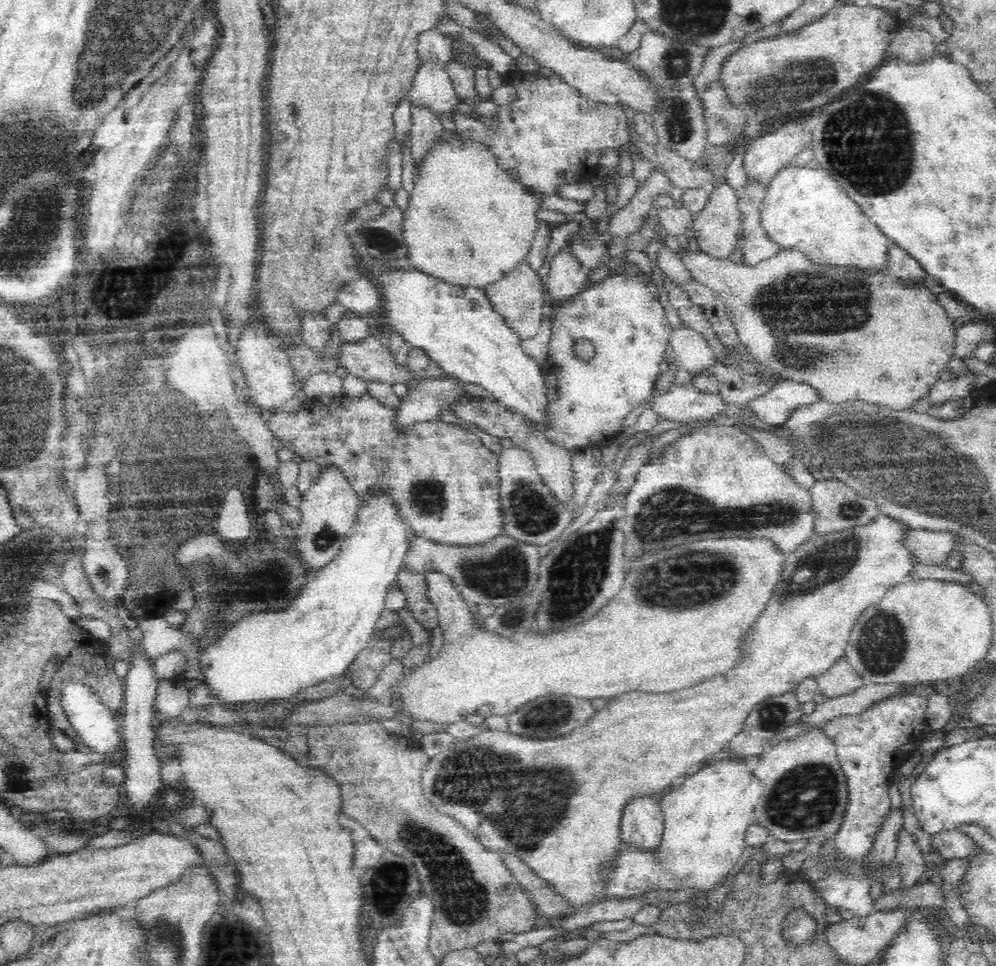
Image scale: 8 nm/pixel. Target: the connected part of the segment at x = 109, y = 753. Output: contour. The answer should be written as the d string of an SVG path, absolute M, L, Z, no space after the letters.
M74 681L64 683L61 691L62 707L78 736L95 752L105 753L108 760L112 757L122 757L120 720L110 715L110 710L102 705L96 691Z

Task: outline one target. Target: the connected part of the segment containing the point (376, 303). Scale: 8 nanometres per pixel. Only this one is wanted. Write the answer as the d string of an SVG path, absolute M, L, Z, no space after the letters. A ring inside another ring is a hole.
M372 276L347 282L338 293L339 304L359 318L376 308L382 308L382 301L381 290Z

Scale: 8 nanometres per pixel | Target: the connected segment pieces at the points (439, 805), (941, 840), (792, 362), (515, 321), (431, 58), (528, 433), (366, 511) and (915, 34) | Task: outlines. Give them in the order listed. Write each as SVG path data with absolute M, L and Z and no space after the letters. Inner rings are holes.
M880 513L876 520L865 524L864 526L855 526L848 530L840 530L838 532L830 532L828 534L814 533L805 543L800 546L794 554L786 560L784 570L782 570L782 578L778 582L778 586L772 592L772 598L764 610L764 614L758 618L758 622L754 622L754 626L746 632L744 636L744 644L740 648L740 656L738 662L734 662L734 666L730 666L730 670L723 671L722 674L714 674L710 678L706 678L706 682L702 680L700 684L682 688L682 690L674 690L674 692L640 692L640 690L630 690L624 694L620 694L614 698L609 698L604 709L596 711L590 722L582 728L576 728L574 732L569 732L562 738L530 738L524 734L514 734L508 731L495 731L492 729L486 732L480 732L464 741L454 742L454 746L444 752L440 752L430 759L426 770L422 773L422 786L426 798L440 812L451 816L462 823L470 832L473 832L478 840L490 851L507 852L520 857L528 866L544 880L548 882L549 887L554 888L556 894L566 897L574 907L582 907L583 905L595 904L595 899L604 888L604 881L600 877L600 864L604 860L612 860L619 852L622 846L620 836L620 820L622 816L622 808L626 806L626 802L634 796L656 796L659 797L663 792L669 789L675 778L679 776L687 776L695 768L703 764L704 760L710 754L716 754L722 751L722 748L742 730L744 722L748 714L763 700L768 697L774 697L786 694L788 691L794 691L798 688L798 684L807 678L818 678L823 672L826 672L840 657L844 657L845 648L850 638L852 624L856 624L856 620L860 618L860 614L874 602L880 602L883 596L898 582L904 582L909 578L913 568L913 557L910 551L903 550L904 535L907 529L898 521Z
M959 828L936 832L936 834L932 834L932 837L936 850L946 860L951 858L964 859L980 850L974 840Z
M684 242L679 248L681 261L691 273L691 278L702 283L714 291L714 299L722 299L725 303L726 313L738 333L738 341L748 348L747 359L758 366L766 366L774 370L774 376L779 379L790 379L798 383L806 383L818 393L818 400L839 405L844 401L866 401L874 405L882 405L895 411L903 411L912 408L916 400L926 397L929 390L940 379L940 372L948 368L948 362L954 358L957 328L953 320L948 318L946 310L936 301L936 295L926 285L904 280L890 275L882 268L878 270L864 270L857 266L832 266L812 262L806 255L795 248L781 249L772 258L766 258L756 266L746 266L742 263L735 264L730 259L714 258L700 250L692 251Z
M522 260L508 274L485 287L484 291L494 310L504 317L506 324L514 329L521 340L526 340L527 338L534 338L538 328L540 328L542 307L545 304L543 288L538 272L528 265L528 262Z
M432 29L419 34L418 56L422 62L437 62L447 65L454 59L468 59L474 70L484 61L479 55L472 52L463 52L455 46L456 39L450 35Z
M467 391L458 398L452 398L446 404L446 408L466 423L476 424L482 431L500 439L508 438L514 446L526 450L534 460L535 470L539 472L550 491L556 495L556 499L560 503L570 503L573 500L575 479L570 452L546 438L545 432L538 429L535 424L499 401L490 402L488 398L472 396Z
M380 496L359 502L355 525L350 528L337 557L313 574L286 608L240 618L232 628L222 630L214 642L198 650L198 666L204 675L201 682L205 682L222 702L246 704L256 700L290 698L308 686L342 677L375 633L374 626L385 609L387 592L396 584L397 576L404 568L409 538L410 530L390 498Z
M902 23L893 40L886 46L888 56L899 56L906 62L926 62L926 58L932 58L936 53L935 39L932 33L924 28L912 27L908 23Z

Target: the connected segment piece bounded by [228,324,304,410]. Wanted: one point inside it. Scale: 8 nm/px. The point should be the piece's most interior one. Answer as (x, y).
(267, 372)

